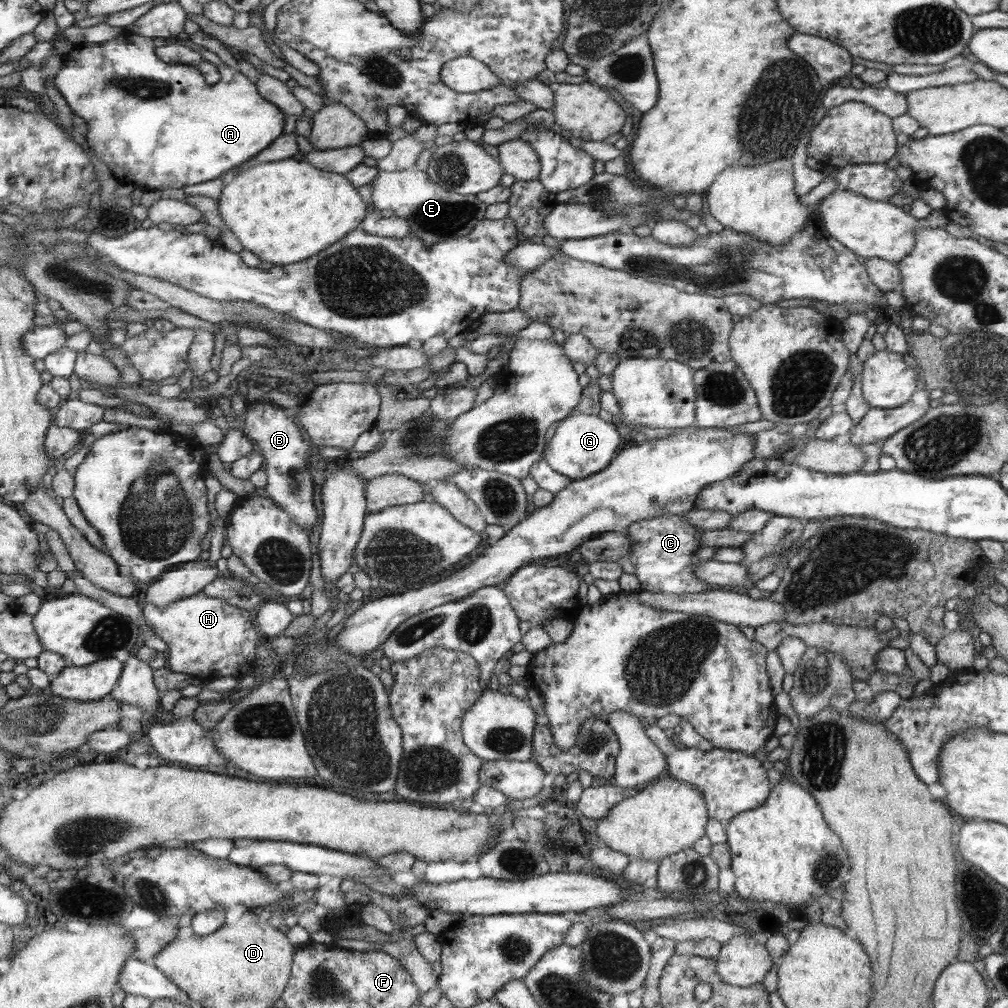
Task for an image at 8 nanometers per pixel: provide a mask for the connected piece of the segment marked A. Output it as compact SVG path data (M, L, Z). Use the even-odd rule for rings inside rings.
M120 33L114 40L100 44L75 46L69 57L64 57L62 68L53 78L53 85L75 116L84 118L87 124L85 139L88 148L111 170L118 183L145 190L184 188L200 182L210 182L226 171L232 170L266 150L274 139L283 135L286 115L264 100L250 82L236 68L230 68L210 50L193 46L206 62L217 66L220 80L208 84L204 75L187 64L168 64L156 56L156 48L176 43L192 46L184 36L152 39L144 36Z

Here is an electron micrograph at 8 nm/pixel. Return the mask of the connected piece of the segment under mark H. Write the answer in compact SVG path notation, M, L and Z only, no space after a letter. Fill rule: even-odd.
M200 592L162 608L147 602L142 612L153 634L168 644L169 669L202 681L224 676L240 680L252 672L256 646L262 642L262 636L256 632L252 616L246 610Z

